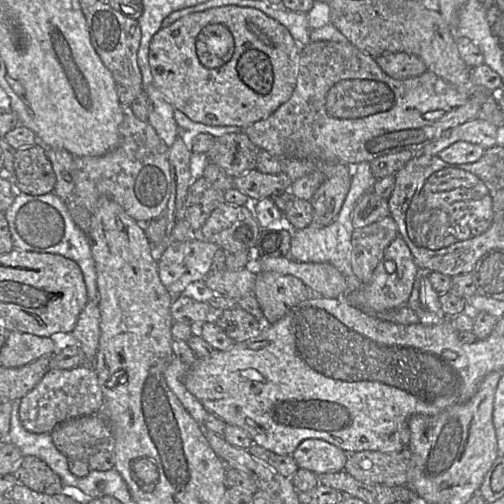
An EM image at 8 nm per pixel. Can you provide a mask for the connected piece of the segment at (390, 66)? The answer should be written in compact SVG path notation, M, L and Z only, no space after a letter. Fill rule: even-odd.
M388 53L375 58L381 70L394 79L407 79L427 72L423 61L410 53Z

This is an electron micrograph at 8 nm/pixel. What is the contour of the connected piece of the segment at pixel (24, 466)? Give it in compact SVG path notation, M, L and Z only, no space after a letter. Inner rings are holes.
M23 457L12 474L19 484L38 493L55 495L66 491L60 477L36 457Z

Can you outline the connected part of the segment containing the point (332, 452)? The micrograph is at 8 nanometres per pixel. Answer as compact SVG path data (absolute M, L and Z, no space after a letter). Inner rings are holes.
M315 438L301 441L291 457L298 468L309 470L317 476L342 471L347 459L342 449Z

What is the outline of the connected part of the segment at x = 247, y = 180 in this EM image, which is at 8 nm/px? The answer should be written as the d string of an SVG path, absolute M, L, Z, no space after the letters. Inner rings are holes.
M253 169L234 177L234 187L255 200L270 198L274 193L290 190L292 181L284 173L265 174Z

